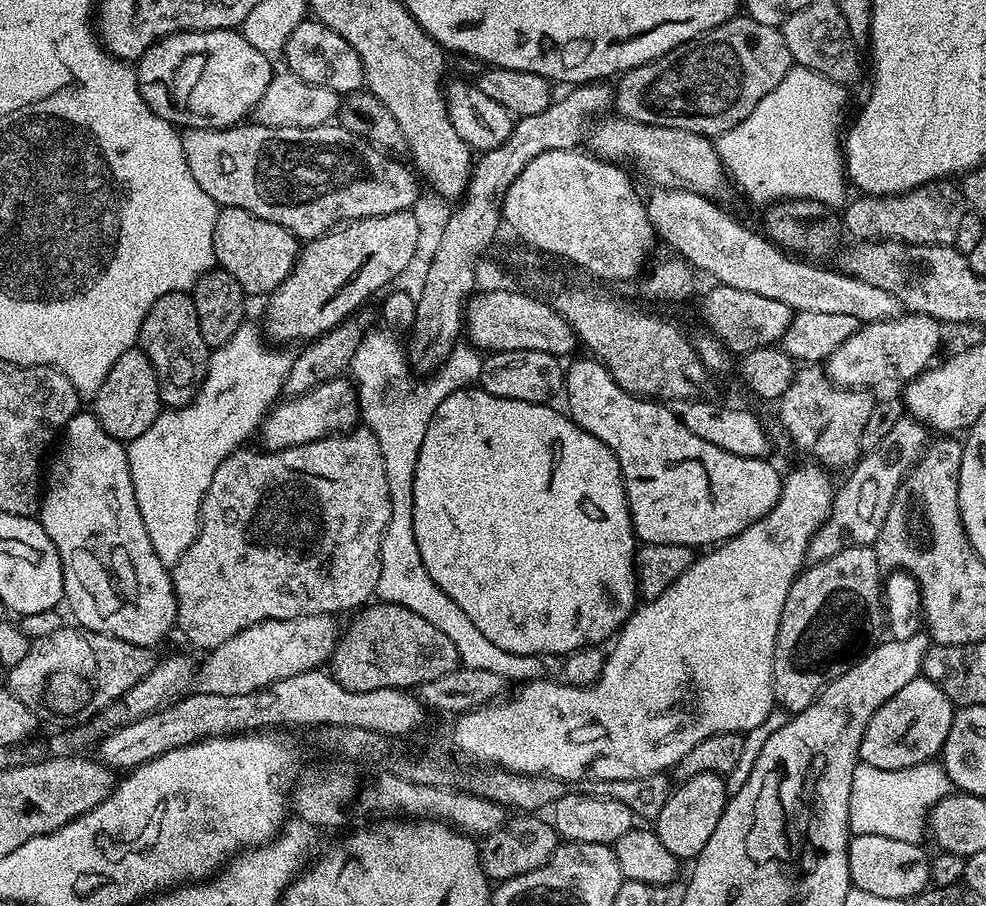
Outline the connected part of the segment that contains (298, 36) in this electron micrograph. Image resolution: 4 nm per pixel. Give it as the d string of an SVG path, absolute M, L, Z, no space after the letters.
M306 18L298 26L294 26L294 34L290 34L286 42L282 59L288 63L285 64L287 71L302 78L302 82L326 86L341 94L358 92L365 87L362 62L354 46L350 46L346 38L334 34L334 30L330 30L315 18Z

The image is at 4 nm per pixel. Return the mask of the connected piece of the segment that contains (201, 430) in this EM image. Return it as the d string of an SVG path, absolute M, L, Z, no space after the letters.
M246 322L236 331L234 338L226 342L226 346L215 349L209 355L208 369L200 381L196 395L192 401L181 408L162 410L154 422L138 438L127 441L128 461L130 462L130 478L134 482L134 494L138 498L138 510L142 514L142 522L146 522L146 530L150 534L150 542L154 546L154 554L171 570L186 554L186 550L194 542L200 529L200 503L210 490L210 478L214 478L214 470L222 466L222 462L230 453L241 447L243 440L248 440L259 429L264 417L281 399L286 374L290 374L293 353L283 347L267 348L260 337L258 329L252 322Z

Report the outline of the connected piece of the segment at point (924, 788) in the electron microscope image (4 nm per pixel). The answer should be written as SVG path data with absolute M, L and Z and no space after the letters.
M861 762L854 770L850 790L848 831L852 836L882 834L882 838L898 838L898 842L920 844L926 836L932 807L953 792L952 779L940 762L915 764L902 770L878 770L878 766Z

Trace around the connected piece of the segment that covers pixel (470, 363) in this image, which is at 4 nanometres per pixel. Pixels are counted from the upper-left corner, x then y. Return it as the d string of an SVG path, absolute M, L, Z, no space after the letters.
M369 331L365 335L354 354L350 369L356 399L360 402L361 421L372 431L374 438L378 438L378 446L382 446L386 482L390 485L392 509L390 522L386 522L382 538L376 596L385 604L397 604L418 614L418 618L426 618L430 626L442 630L442 634L454 642L463 667L494 670L494 674L502 674L507 678L510 674L510 653L494 646L494 642L486 638L486 634L482 634L474 622L470 622L462 606L458 606L458 602L454 602L454 598L446 595L434 582L434 578L430 578L430 570L426 570L422 554L418 554L418 542L414 538L414 470L418 466L422 438L426 438L426 430L438 406L442 406L442 402L459 388L467 388L479 381L481 353L467 343L457 343L435 372L427 378L417 378L410 367L405 345L400 345L392 337L395 335L391 331L383 331Z

